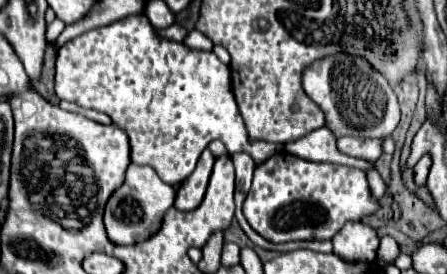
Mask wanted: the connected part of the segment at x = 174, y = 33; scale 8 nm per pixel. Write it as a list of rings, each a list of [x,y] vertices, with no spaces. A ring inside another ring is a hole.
[[[173,23],[171,27],[167,27],[167,29],[159,31],[159,35],[167,37],[167,39],[173,39],[173,41],[183,41],[183,39],[187,37],[187,29],[185,29],[185,27],[181,27],[181,25],[177,25],[177,23]]]

